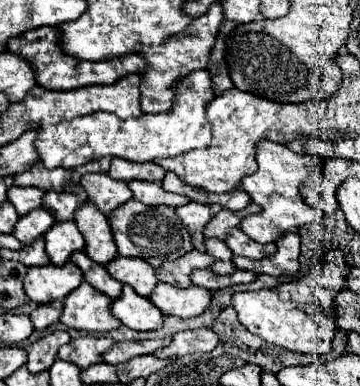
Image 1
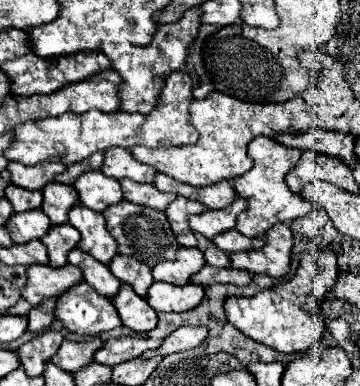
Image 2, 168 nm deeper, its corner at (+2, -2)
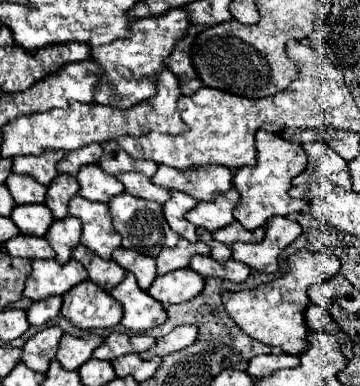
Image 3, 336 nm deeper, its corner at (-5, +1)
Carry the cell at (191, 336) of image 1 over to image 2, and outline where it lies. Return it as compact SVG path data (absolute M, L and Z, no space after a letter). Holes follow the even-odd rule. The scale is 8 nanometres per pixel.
M180 327L176 329L172 335L168 335L162 345L158 349L148 351L150 357L166 357L178 351L186 351L186 349L194 349L200 343L204 343L204 339L208 337L208 329L206 327Z

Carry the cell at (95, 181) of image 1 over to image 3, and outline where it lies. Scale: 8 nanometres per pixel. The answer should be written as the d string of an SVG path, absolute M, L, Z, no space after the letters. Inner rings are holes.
M97 164L83 166L77 174L77 182L79 182L77 194L91 202L109 202L113 196L125 190L115 176L105 174Z

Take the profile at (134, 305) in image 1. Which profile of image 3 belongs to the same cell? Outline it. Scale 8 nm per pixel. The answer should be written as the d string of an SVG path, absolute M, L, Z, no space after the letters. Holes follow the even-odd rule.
M125 274L123 282L117 284L113 290L111 290L111 296L123 304L123 318L121 318L121 324L129 330L135 330L135 332L145 332L145 330L151 330L159 324L163 324L161 320L159 322L153 322L153 318L163 318L165 312L165 306L159 304L155 298L151 298L147 292L143 292L137 282L135 282L135 276L133 274Z

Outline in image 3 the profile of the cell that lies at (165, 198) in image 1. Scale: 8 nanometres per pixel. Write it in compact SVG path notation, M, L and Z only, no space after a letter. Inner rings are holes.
M125 172L125 174L119 174L117 180L125 186L125 192L131 194L131 196L137 196L137 198L145 198L145 200L169 200L169 190L165 188L159 188L151 182L151 178L143 176L141 172Z

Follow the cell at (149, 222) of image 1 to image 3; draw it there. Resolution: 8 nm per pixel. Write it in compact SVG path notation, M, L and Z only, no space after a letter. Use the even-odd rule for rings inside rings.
M123 192L109 202L109 210L113 216L113 226L123 238L123 248L129 248L129 250L155 258L161 252L161 248L175 246L175 242L179 240L179 234L169 228L165 216L163 216L163 208L157 202L135 198L135 196Z

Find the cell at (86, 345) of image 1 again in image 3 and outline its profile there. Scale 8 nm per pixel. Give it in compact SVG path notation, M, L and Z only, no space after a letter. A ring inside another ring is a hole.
M65 334L61 338L57 360L65 370L77 370L83 362L87 362L97 346L103 344L103 338L97 334L91 334L89 338L77 338L71 334Z

